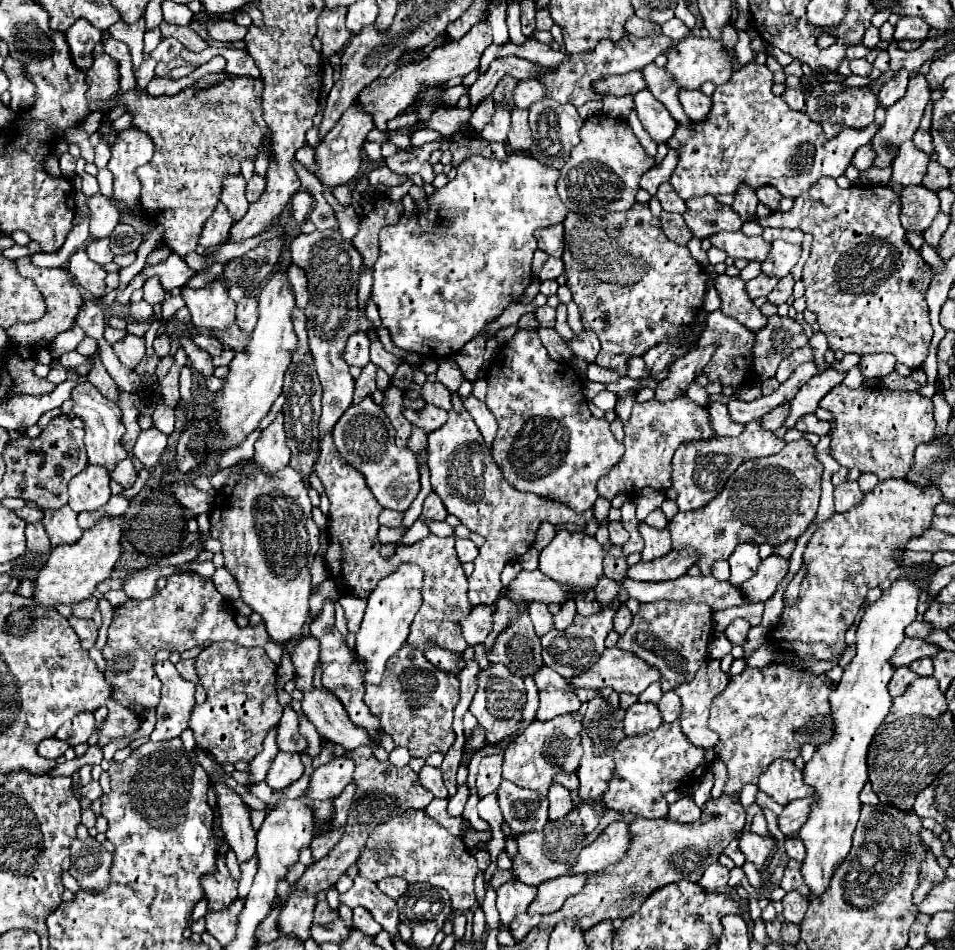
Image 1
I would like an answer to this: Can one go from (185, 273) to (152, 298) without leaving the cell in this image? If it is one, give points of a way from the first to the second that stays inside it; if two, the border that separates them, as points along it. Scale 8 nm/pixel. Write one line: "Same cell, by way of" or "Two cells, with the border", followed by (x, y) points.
Two cells, with the border (146, 279), (152, 278), (154, 275), (157, 275), (160, 278), (161, 284), (163, 285), (163, 288), (166, 291)

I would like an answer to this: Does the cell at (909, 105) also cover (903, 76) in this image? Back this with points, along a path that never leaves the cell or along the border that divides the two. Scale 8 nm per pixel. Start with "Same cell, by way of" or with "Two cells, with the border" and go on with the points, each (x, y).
Two cells, with the border (887, 108), (889, 108), (889, 106), (893, 106), (895, 102), (898, 102), (901, 98), (905, 97), (910, 75)

